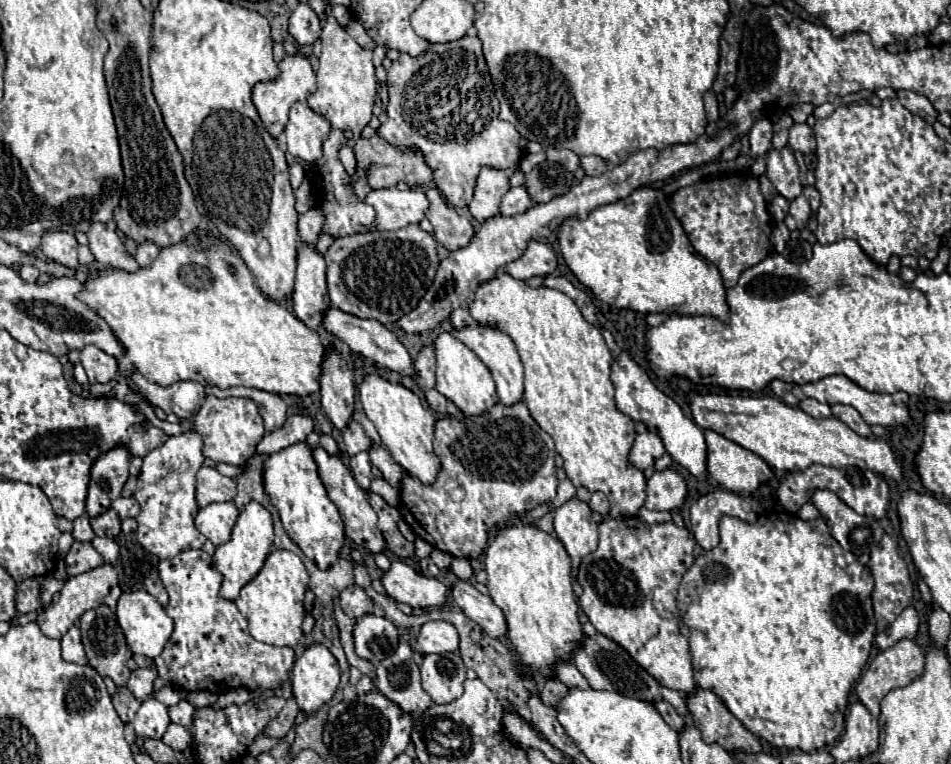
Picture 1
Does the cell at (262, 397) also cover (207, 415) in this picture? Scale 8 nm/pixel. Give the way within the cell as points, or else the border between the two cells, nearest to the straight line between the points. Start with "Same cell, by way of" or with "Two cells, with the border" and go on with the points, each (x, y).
Two cells, with the border (211, 390), (212, 394), (219, 399), (229, 397), (254, 399), (260, 405), (260, 412), (263, 416), (266, 432)

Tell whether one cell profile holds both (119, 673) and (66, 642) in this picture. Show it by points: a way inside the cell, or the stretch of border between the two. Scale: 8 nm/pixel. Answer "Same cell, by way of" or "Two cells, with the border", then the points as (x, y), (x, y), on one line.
Two cells, with the border (79, 628), (81, 632), (82, 642), (84, 645), (84, 650), (88, 657), (88, 666)

